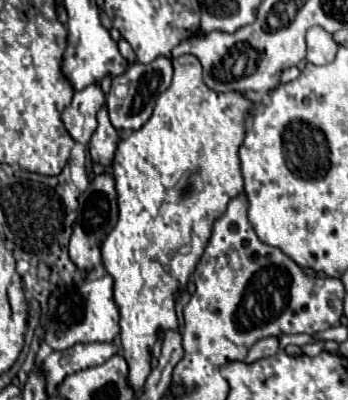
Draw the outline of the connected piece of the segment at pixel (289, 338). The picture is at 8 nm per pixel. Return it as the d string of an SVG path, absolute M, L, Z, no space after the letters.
M295 334L295 335L286 335L285 339L281 339L281 348L282 346L287 346L289 344L295 344L298 346L304 346L305 344L313 342L313 337L308 334Z

